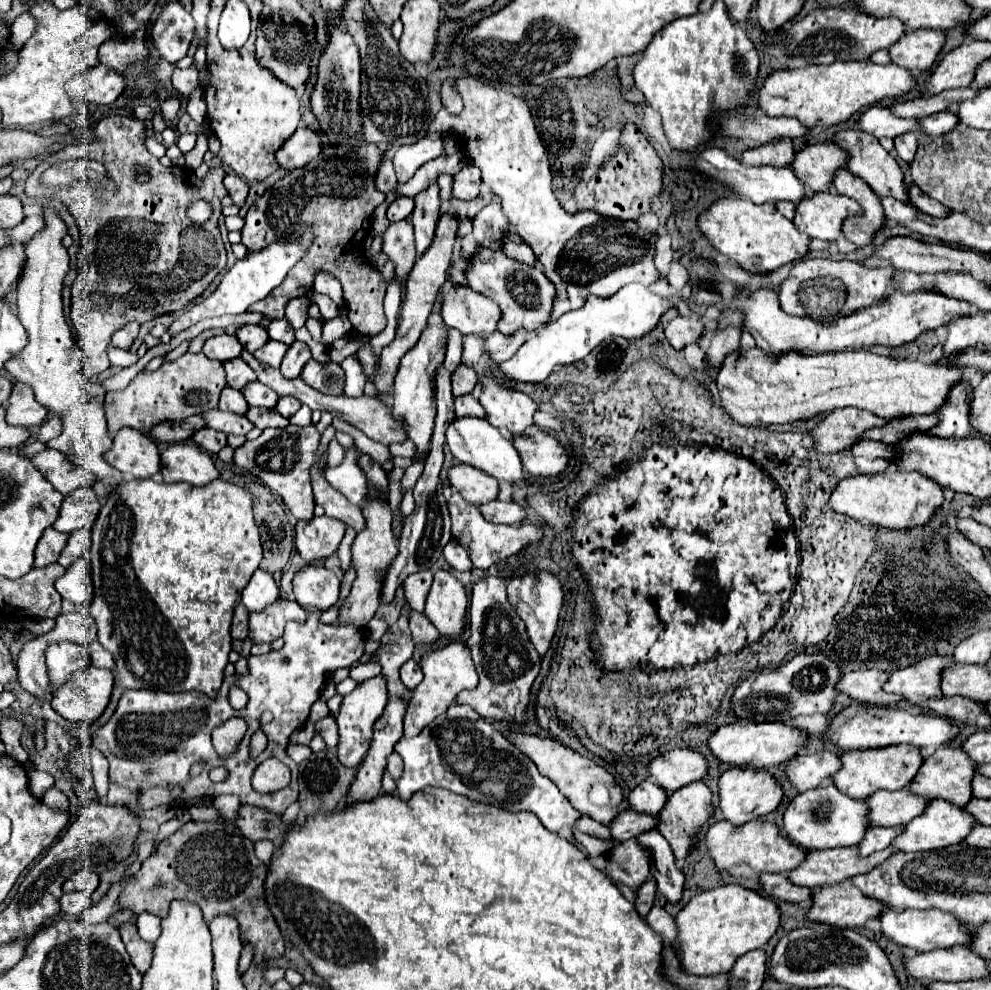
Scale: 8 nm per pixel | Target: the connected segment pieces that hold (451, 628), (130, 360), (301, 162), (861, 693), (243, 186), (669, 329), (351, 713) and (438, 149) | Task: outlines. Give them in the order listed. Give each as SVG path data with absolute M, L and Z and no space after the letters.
M439 568L425 602L425 616L445 636L459 636L465 626L467 592L463 584L447 570Z
M109 344L109 348L107 348L107 356L109 356L111 364L117 366L117 368L127 368L127 366L133 366L137 362L135 354L131 354L127 350L121 350L121 348L113 346L113 344Z
M299 126L295 134L275 154L283 170L297 170L309 164L321 152L321 132Z
M859 670L859 672L847 672L839 678L839 684L835 686L837 692L847 694L855 702L871 704L871 706L889 706L901 700L901 696L883 692L883 682L887 680L885 672L879 670Z
M227 174L227 176L223 178L223 184L225 184L225 188L227 188L231 200L235 202L235 206L241 208L243 202L245 202L245 198L247 198L249 184L247 184L243 178L239 178L237 174Z
M677 316L665 326L665 336L671 342L675 350L685 348L687 344L695 342L703 334L703 322L699 318L689 318L689 316Z
M383 674L361 682L351 694L347 694L343 698L341 710L337 714L337 726L339 726L337 754L339 754L341 764L355 766L355 764L359 764L365 758L365 754L367 754L367 750L371 746L371 740L373 740L375 720L383 714L387 702L389 702L389 692L387 692L387 680L385 680Z
M421 138L415 144L409 146L399 146L395 156L393 156L393 166L397 172L399 182L407 182L417 168L421 168L425 162L437 158L443 154L443 142L441 138L431 140L431 138Z

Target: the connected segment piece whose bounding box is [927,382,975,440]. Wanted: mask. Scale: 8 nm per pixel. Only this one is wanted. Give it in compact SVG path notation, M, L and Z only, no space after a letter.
M957 382L949 394L945 404L935 412L935 416L939 418L939 424L935 428L931 428L931 432L927 432L927 436L945 436L945 438L971 438L975 436L975 432L971 432L971 396L973 386L967 382Z

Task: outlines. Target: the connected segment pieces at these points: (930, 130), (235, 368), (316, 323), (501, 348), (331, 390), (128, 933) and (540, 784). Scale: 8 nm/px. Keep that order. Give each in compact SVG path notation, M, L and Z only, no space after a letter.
M951 110L935 112L935 114L929 114L929 116L917 118L917 120L919 120L919 132L921 134L935 134L935 136L941 136L941 134L949 132L959 122L957 114L951 112Z
M235 358L235 360L227 360L223 362L223 368L227 372L227 384L231 388L237 388L237 390L243 390L245 384L257 380L255 372L241 360L241 358Z
M309 317L309 318L308 318L308 320L307 320L307 322L306 322L306 324L305 324L305 326L306 326L306 327L307 327L307 329L309 330L309 332L310 332L311 336L313 336L313 339L314 339L315 341L317 341L317 342L319 342L319 343L321 343L321 344L325 345L325 347L326 347L326 348L329 348L329 345L324 344L324 343L323 343L323 341L322 341L322 335L321 335L322 322L321 322L321 321L319 321L319 320L317 320L317 319L314 319L314 318Z
M495 330L493 334L487 336L485 350L491 354L495 362L503 362L515 356L515 352L521 348L521 344L525 344L525 340L527 332L515 332L515 336L503 336L499 330Z
M309 360L301 372L301 378L315 390L323 394L343 394L345 390L345 370L337 362L315 362Z
M123 922L119 926L119 932L121 932L123 944L127 946L127 952L131 956L131 962L135 964L135 968L137 970L147 970L151 966L151 960L153 960L153 944L145 942L139 936L137 926L133 922Z
M451 704L449 710L423 728L419 736L403 736L395 744L395 752L401 754L405 762L403 776L397 780L397 792L403 800L425 786L439 786L509 812L529 810L551 832L573 826L581 816L559 788L547 776L539 774L525 754L521 754L491 722L467 706Z

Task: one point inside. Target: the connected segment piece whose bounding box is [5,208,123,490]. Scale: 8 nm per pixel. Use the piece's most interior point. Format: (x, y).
(51, 362)

